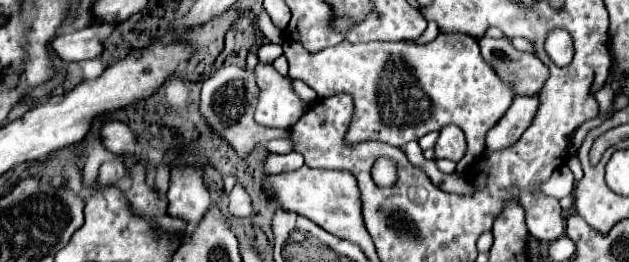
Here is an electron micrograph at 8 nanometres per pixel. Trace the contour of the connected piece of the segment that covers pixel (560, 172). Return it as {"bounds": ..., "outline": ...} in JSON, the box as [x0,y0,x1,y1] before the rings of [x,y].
{"bounds":[540,166,574,198],"outline":[[[560,166],[546,182],[542,182],[540,192],[552,198],[564,198],[572,192],[572,188],[574,188],[574,176],[570,174],[570,168]]]}

